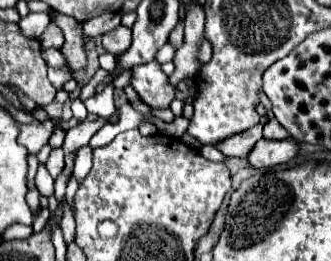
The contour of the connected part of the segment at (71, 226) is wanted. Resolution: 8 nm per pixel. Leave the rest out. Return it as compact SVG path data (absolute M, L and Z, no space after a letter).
M63 201L63 207L65 207L65 213L63 213L63 219L61 219L61 231L63 231L65 243L71 243L73 235L75 235L75 219L73 219L73 213L67 205L67 201Z

